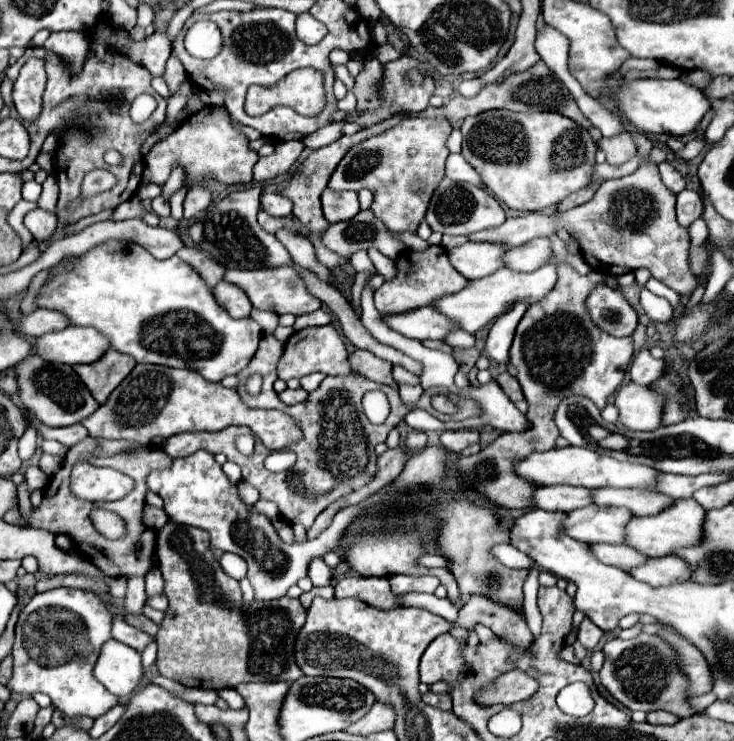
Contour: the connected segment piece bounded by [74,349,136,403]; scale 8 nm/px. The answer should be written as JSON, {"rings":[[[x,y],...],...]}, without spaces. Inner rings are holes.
{"rings":[[[108,349],[104,357],[100,357],[98,361],[88,365],[76,365],[74,371],[80,375],[82,383],[90,389],[96,401],[104,403],[108,395],[128,377],[134,365],[136,365],[134,357]]]}

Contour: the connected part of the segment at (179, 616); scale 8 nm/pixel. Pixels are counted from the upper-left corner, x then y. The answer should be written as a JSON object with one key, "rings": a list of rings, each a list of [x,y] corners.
{"rings":[[[168,521],[156,533],[156,555],[160,571],[164,577],[164,595],[170,605],[166,617],[158,631],[158,671],[164,677],[170,677],[188,687],[200,689],[224,689],[236,687],[246,681],[296,681],[302,671],[294,661],[294,641],[300,627],[306,621],[306,609],[298,599],[282,597],[270,601],[268,605],[244,605],[242,591],[236,579],[224,573],[216,555],[210,551],[210,535],[202,529],[176,525]]]}

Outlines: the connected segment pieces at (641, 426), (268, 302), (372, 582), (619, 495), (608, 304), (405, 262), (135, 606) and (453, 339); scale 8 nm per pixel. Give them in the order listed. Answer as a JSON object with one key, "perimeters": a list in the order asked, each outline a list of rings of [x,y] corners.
{"perimeters":[[[[628,381],[616,391],[614,405],[618,409],[618,421],[630,431],[652,431],[662,425],[666,397],[650,387],[642,387]]],[[[280,267],[280,269],[256,269],[256,271],[226,271],[224,281],[232,283],[232,285],[240,285],[240,289],[244,289],[244,293],[248,293],[248,299],[252,301],[252,305],[256,309],[264,309],[264,311],[276,311],[278,315],[284,313],[292,313],[292,315],[306,315],[312,313],[316,309],[320,309],[320,301],[316,297],[310,297],[310,293],[304,287],[304,281],[298,277],[298,273],[290,267]]],[[[342,577],[336,583],[336,597],[356,597],[378,609],[398,607],[400,597],[392,593],[388,579],[384,577]]],[[[592,489],[596,505],[626,507],[634,515],[654,515],[674,503],[674,499],[646,489]]],[[[606,285],[592,289],[586,297],[586,309],[594,325],[612,337],[628,337],[638,326],[638,315],[624,295]]],[[[430,245],[424,251],[408,251],[396,259],[396,277],[384,281],[380,289],[374,292],[374,303],[380,313],[404,313],[416,307],[430,305],[436,297],[446,293],[456,293],[466,287],[466,279],[450,265],[444,247]]],[[[130,577],[130,579],[128,579],[126,599],[124,599],[124,611],[130,613],[130,615],[142,615],[144,599],[146,599],[144,579],[142,579],[142,577]]],[[[456,329],[454,333],[450,333],[448,337],[444,337],[444,343],[448,343],[450,347],[474,347],[474,335],[470,335],[468,331]]]]}

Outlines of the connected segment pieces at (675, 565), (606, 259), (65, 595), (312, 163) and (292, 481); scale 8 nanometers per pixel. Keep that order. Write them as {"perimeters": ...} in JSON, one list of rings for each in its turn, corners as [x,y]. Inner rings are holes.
{"perimeters":[[[[674,555],[648,559],[644,565],[638,565],[636,569],[630,569],[630,575],[634,579],[644,581],[652,587],[684,583],[684,581],[688,581],[690,573],[692,573],[690,567],[680,557],[674,557]]],[[[642,161],[632,175],[604,181],[588,203],[562,213],[560,225],[580,241],[582,255],[594,271],[624,275],[644,267],[652,277],[688,297],[700,287],[700,281],[690,273],[690,235],[676,221],[674,205],[676,195],[662,183],[658,165]]],[[[58,587],[36,593],[20,611],[16,623],[12,649],[14,673],[6,685],[8,691],[18,695],[46,693],[52,699],[52,705],[70,719],[84,715],[94,719],[112,709],[118,703],[118,697],[112,697],[112,693],[108,693],[92,675],[102,643],[112,639],[110,621],[112,615],[106,605],[90,591]]],[[[396,115],[396,117],[386,119],[386,121],[384,121],[384,123],[380,123],[380,125],[374,125],[374,127],[370,127],[370,129],[362,129],[362,131],[358,131],[358,133],[354,133],[354,135],[342,135],[342,137],[340,137],[338,141],[334,141],[332,145],[326,145],[326,147],[322,147],[322,149],[312,151],[312,153],[310,153],[310,155],[308,155],[308,157],[300,163],[298,171],[290,177],[288,185],[280,191],[280,195],[288,197],[288,199],[292,201],[292,205],[294,205],[292,213],[294,213],[294,217],[296,217],[296,219],[300,219],[300,221],[308,227],[308,231],[310,231],[310,241],[314,243],[314,249],[316,249],[316,259],[318,259],[322,265],[326,265],[328,269],[342,267],[344,263],[348,263],[348,259],[344,259],[344,257],[340,257],[340,255],[336,255],[336,253],[328,251],[328,249],[320,243],[320,239],[318,239],[318,237],[320,237],[320,233],[324,233],[324,231],[326,231],[326,227],[330,225],[330,223],[326,221],[326,217],[322,215],[322,207],[320,207],[320,193],[326,189],[326,185],[328,185],[328,179],[330,179],[332,171],[336,169],[336,165],[340,163],[340,159],[346,155],[346,151],[348,151],[352,145],[356,145],[356,143],[360,143],[360,141],[364,141],[364,139],[368,139],[368,137],[376,135],[376,133],[386,131],[388,127],[396,125],[402,117],[408,117],[408,115]]],[[[266,335],[262,341],[260,341],[260,347],[256,351],[256,355],[252,357],[252,361],[248,363],[246,369],[242,369],[238,373],[238,387],[236,391],[240,393],[242,401],[248,403],[248,407],[258,407],[258,409],[280,409],[280,411],[286,411],[288,415],[292,415],[300,427],[302,427],[302,433],[304,433],[304,439],[298,441],[298,445],[292,447],[292,451],[298,455],[296,463],[292,469],[288,471],[282,471],[282,473],[268,473],[268,469],[264,467],[264,459],[268,457],[268,449],[264,449],[260,443],[254,445],[254,453],[244,457],[238,449],[236,449],[236,437],[238,435],[244,435],[246,429],[244,427],[226,427],[222,431],[216,431],[216,433],[202,433],[202,431],[196,431],[196,433],[180,433],[180,435],[172,435],[168,437],[166,445],[164,445],[164,451],[170,455],[170,457],[188,457],[192,455],[194,451],[198,449],[206,449],[210,453],[224,453],[228,457],[228,461],[232,463],[238,463],[242,467],[242,479],[248,481],[250,485],[254,485],[258,491],[260,491],[260,497],[264,499],[272,499],[278,509],[280,509],[280,515],[286,519],[286,521],[294,521],[298,519],[300,523],[304,523],[304,527],[308,529],[316,515],[326,509],[330,503],[334,503],[336,499],[368,485],[374,475],[376,475],[376,451],[374,447],[378,443],[384,443],[388,433],[406,417],[406,413],[410,413],[412,409],[426,409],[430,411],[434,417],[438,417],[440,421],[448,421],[448,419],[466,419],[466,417],[474,417],[474,415],[480,415],[480,405],[472,399],[464,399],[464,405],[460,405],[460,413],[458,415],[442,415],[438,411],[432,409],[430,405],[430,395],[438,393],[438,389],[426,389],[422,393],[422,397],[418,399],[416,405],[406,405],[402,399],[400,399],[400,393],[398,389],[392,389],[388,385],[378,385],[378,383],[372,383],[368,381],[366,377],[362,375],[344,375],[344,377],[326,377],[320,387],[316,391],[310,391],[308,393],[308,399],[306,403],[298,403],[298,405],[284,405],[276,391],[274,391],[273,384],[278,379],[277,366],[278,359],[284,351],[284,345],[280,341],[274,339],[274,335]],[[252,373],[260,373],[264,383],[262,383],[262,393],[258,397],[250,397],[246,391],[244,391],[244,381],[248,375]],[[370,389],[382,389],[386,395],[388,395],[388,401],[390,401],[390,415],[388,419],[382,423],[382,425],[372,425],[368,421],[368,417],[364,415],[364,409],[362,409],[362,395]],[[310,487],[316,487],[320,497],[316,499],[306,499],[306,489]]]]}

